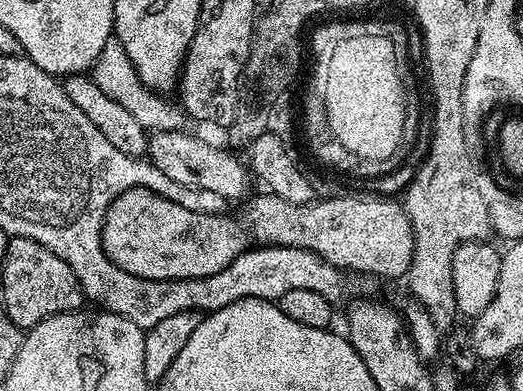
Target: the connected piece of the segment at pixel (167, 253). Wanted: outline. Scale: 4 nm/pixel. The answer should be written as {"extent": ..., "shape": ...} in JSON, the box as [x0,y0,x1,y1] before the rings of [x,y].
{"extent":[102,186,414,282],"shape":[[[135,186],[110,204],[104,217],[102,244],[106,256],[118,268],[159,282],[214,276],[231,266],[249,243],[309,250],[344,272],[358,270],[376,278],[403,279],[414,256],[410,220],[399,201],[367,197],[321,197],[306,204],[290,204],[290,200],[260,192],[244,210],[247,230],[243,220],[231,218],[231,213],[190,212],[190,208],[174,204],[174,200],[163,198],[155,190]]]}

